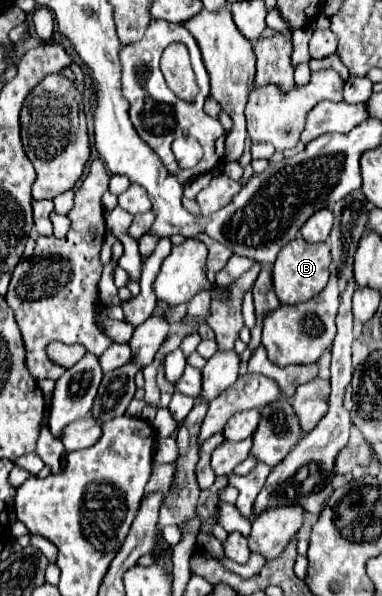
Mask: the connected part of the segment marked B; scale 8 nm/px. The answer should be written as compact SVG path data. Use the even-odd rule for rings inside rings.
M297 236L291 244L287 244L279 252L273 266L273 288L281 304L299 304L317 296L329 280L329 264L331 264L331 254L325 242L309 244L301 236Z

